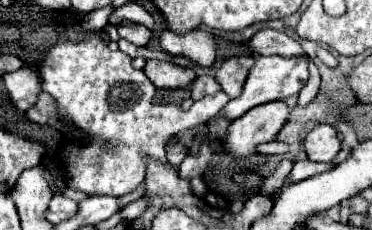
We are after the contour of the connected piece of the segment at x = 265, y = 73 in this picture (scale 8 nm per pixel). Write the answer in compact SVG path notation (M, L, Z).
M258 56L256 64L252 66L248 80L244 84L244 90L238 98L230 100L224 108L222 108L222 118L226 120L236 120L242 114L246 114L250 108L266 104L266 102L274 102L274 100L286 100L288 96L294 96L302 90L302 86L308 80L308 56L304 58L280 58L280 56Z

